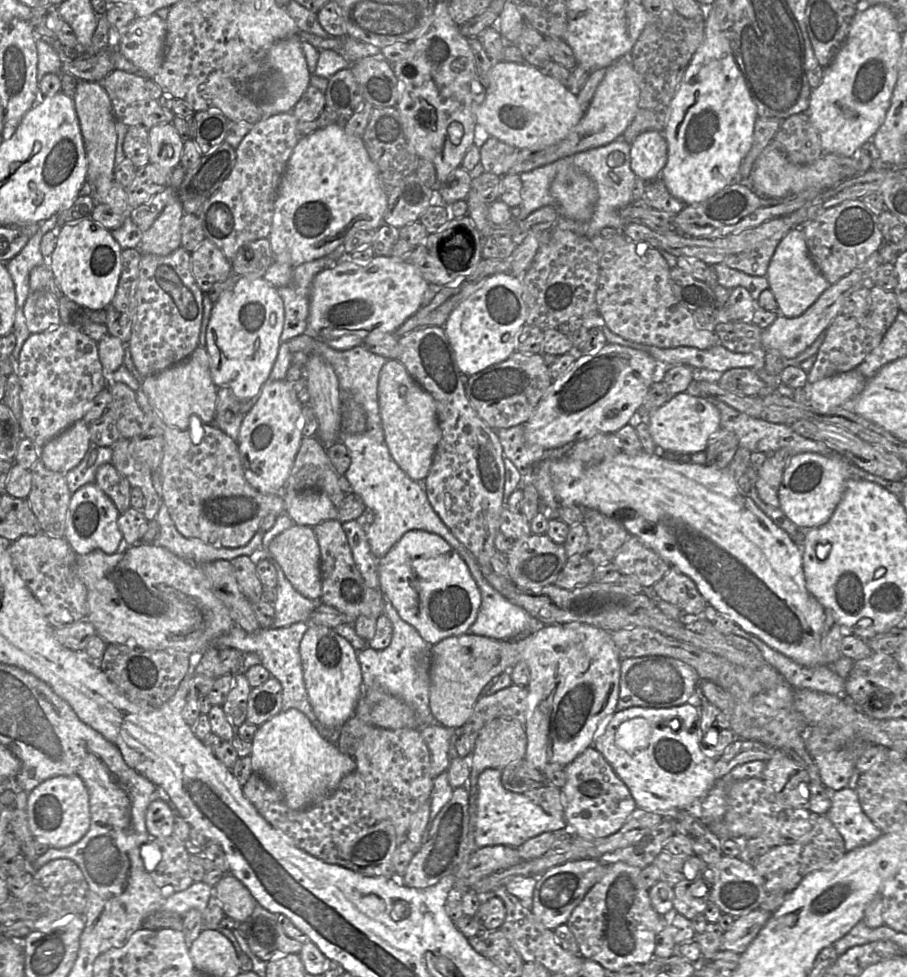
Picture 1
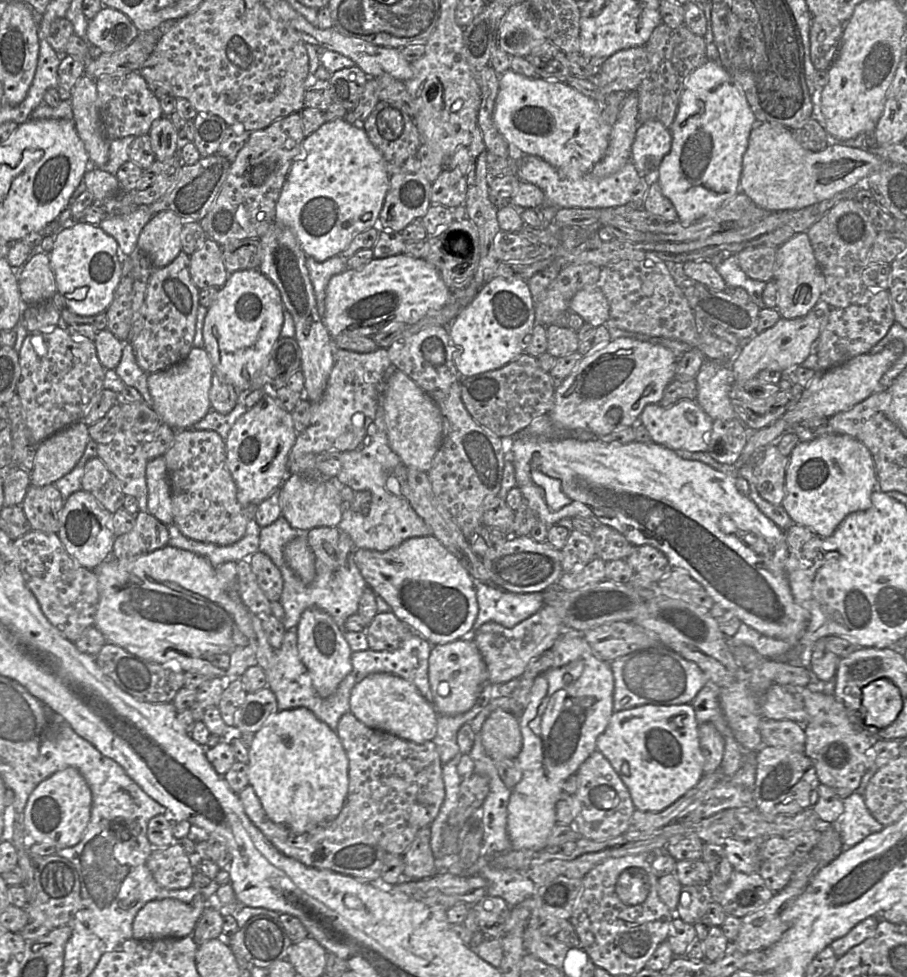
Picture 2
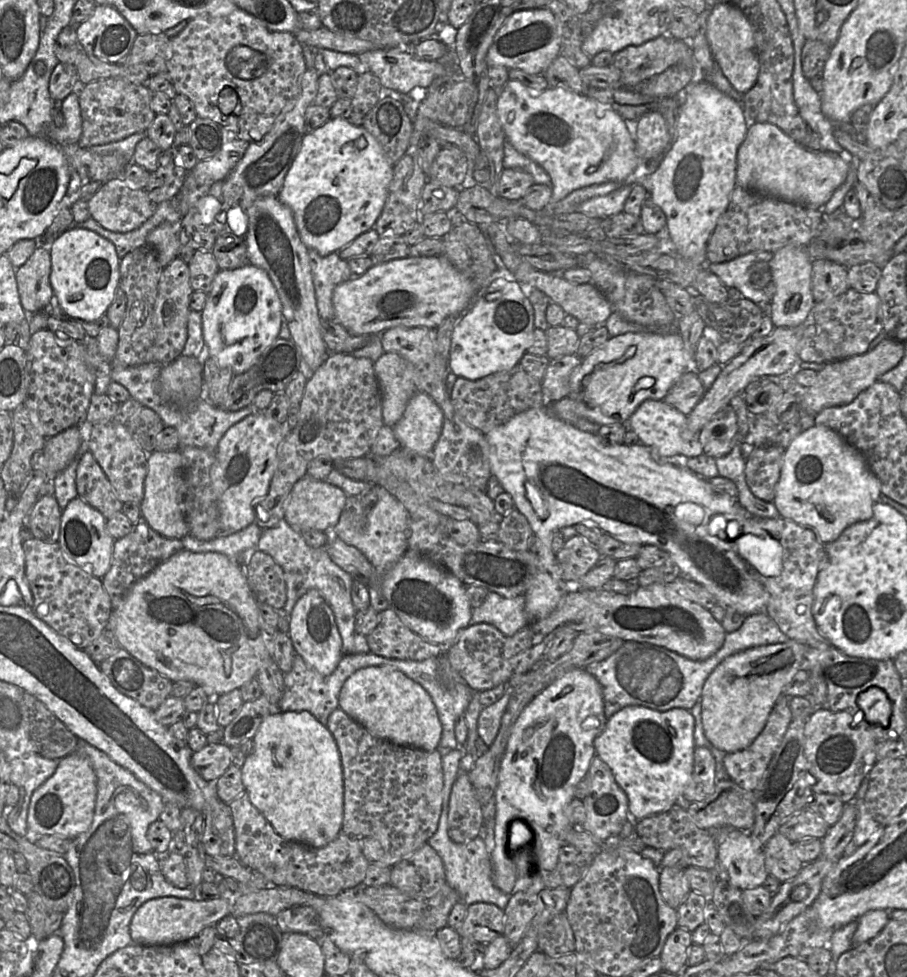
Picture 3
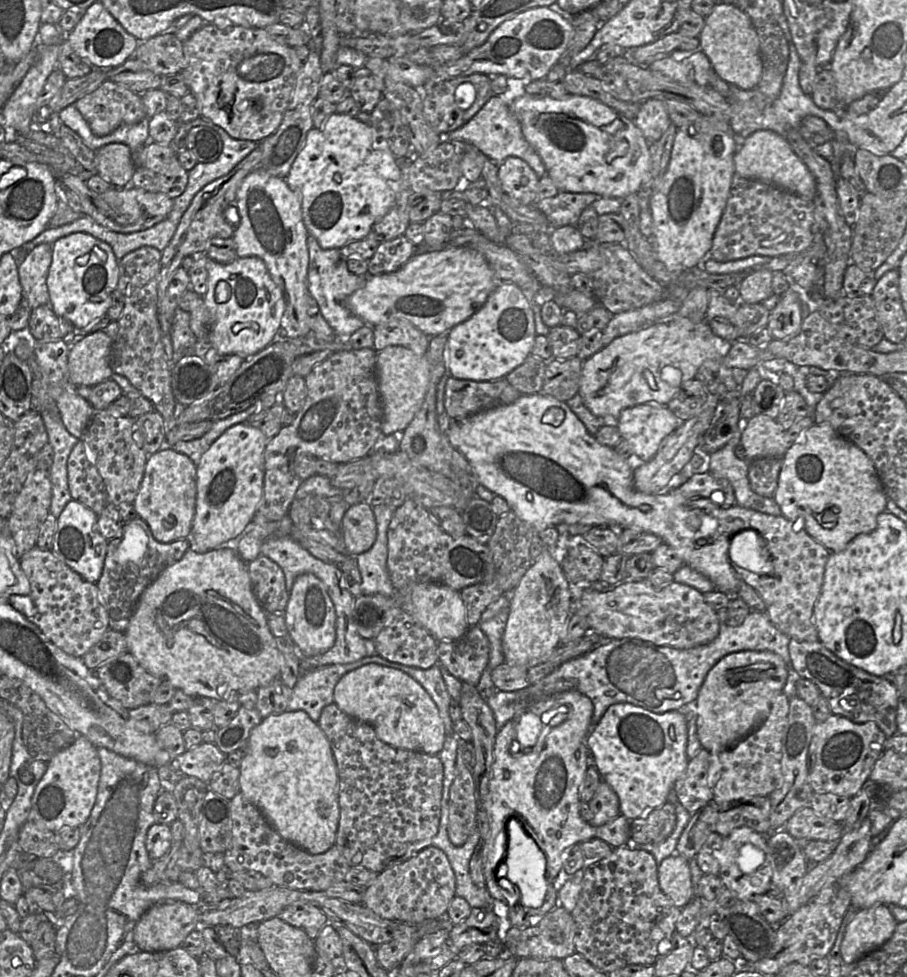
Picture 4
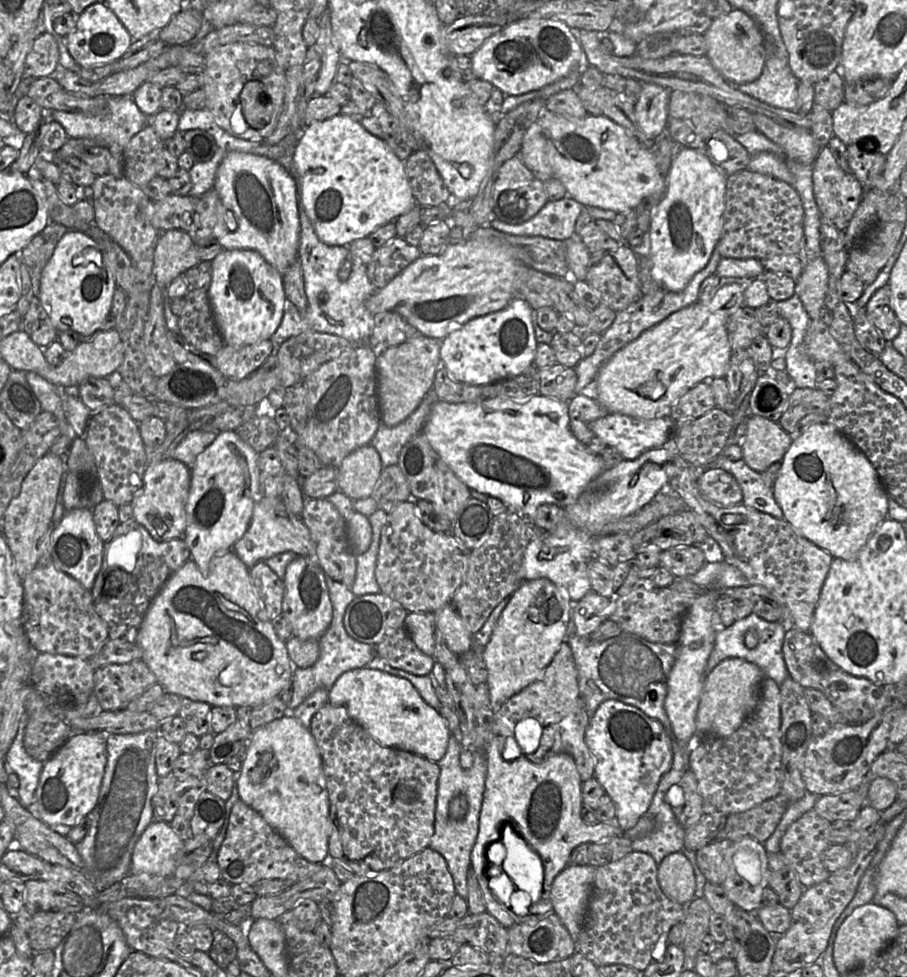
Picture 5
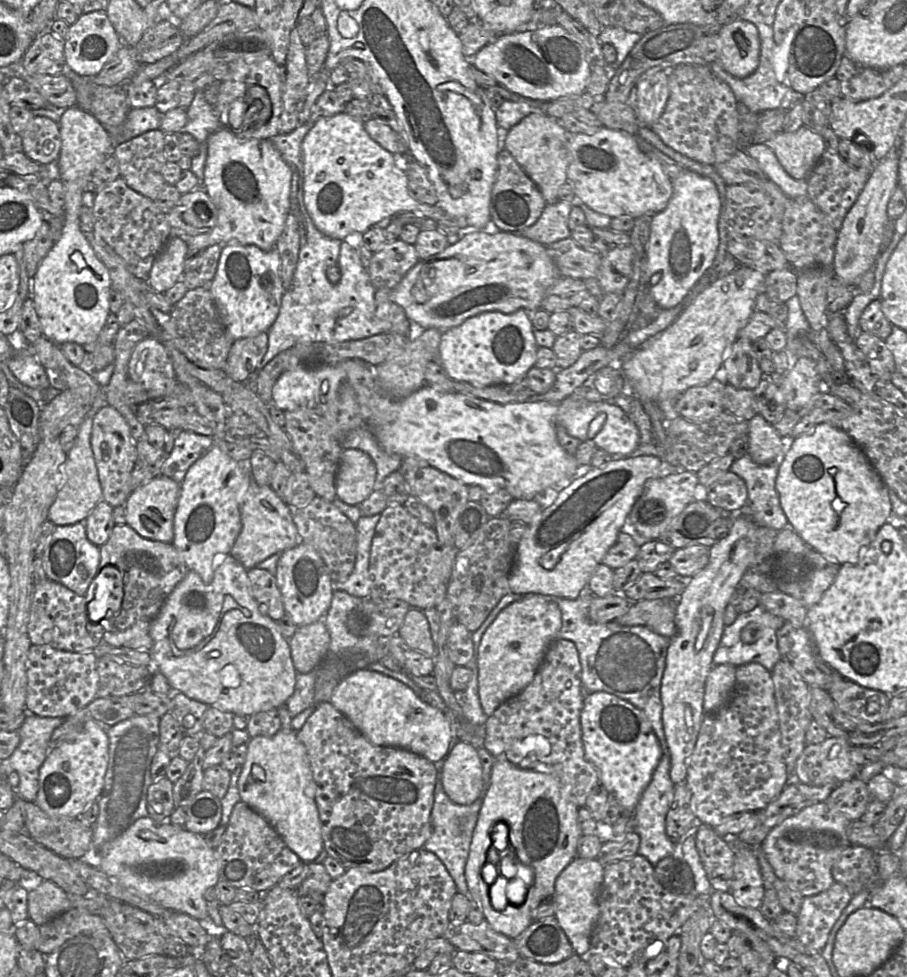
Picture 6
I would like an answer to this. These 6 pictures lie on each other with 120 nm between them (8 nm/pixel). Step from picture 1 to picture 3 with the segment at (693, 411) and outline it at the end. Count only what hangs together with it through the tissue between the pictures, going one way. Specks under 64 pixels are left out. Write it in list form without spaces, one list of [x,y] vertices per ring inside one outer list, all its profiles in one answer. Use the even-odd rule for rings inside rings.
[[[646,400],[631,415],[627,427],[635,432],[640,443],[650,448],[658,458],[670,458],[675,455],[698,457],[704,453],[699,439],[687,441],[682,437],[682,432],[687,427],[687,417],[664,401]]]

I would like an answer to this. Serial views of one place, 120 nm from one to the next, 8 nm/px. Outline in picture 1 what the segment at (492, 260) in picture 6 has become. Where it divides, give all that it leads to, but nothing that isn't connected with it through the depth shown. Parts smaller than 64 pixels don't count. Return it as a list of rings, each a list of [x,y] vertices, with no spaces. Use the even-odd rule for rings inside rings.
[[[374,256],[368,261],[354,261],[350,257],[341,259],[320,271],[313,279],[305,334],[337,350],[361,346],[373,334],[394,333],[422,307],[429,286],[430,283],[410,261],[392,256]]]

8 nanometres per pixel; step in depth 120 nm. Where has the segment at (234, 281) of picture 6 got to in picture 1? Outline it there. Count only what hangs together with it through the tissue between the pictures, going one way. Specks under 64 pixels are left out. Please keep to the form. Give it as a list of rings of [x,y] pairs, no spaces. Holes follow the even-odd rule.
[[[240,276],[234,285],[214,303],[206,329],[206,350],[210,358],[211,378],[217,387],[229,388],[241,401],[260,395],[268,380],[281,345],[285,310],[278,288],[263,277]]]

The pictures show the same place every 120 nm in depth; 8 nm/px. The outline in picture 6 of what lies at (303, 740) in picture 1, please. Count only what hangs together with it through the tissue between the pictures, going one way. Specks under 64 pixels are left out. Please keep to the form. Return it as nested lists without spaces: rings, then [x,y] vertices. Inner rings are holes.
[[[280,729],[270,737],[250,738],[247,742],[246,759],[237,786],[241,801],[260,814],[302,862],[311,863],[317,858],[324,848],[319,812],[315,802],[315,783],[306,748],[298,740],[297,732]]]

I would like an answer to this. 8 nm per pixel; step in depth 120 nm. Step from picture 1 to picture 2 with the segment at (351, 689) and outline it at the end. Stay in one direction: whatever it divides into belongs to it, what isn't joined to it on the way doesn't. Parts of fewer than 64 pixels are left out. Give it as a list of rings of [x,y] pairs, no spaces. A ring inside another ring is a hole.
[[[306,609],[301,615],[296,631],[299,655],[311,676],[312,684],[320,697],[327,698],[351,672],[353,652],[332,617],[320,609]]]

